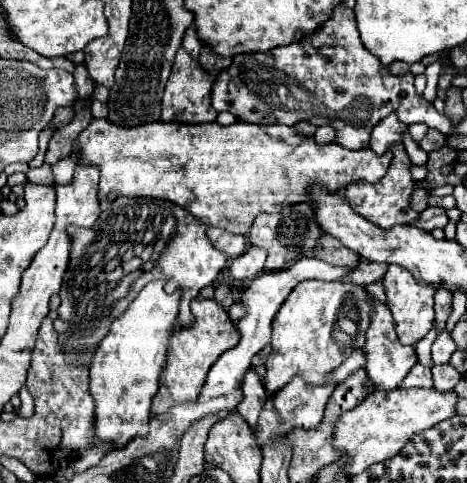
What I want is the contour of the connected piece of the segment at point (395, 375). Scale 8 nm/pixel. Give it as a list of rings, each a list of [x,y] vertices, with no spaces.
[[[373,300],[373,314],[371,314],[371,324],[367,328],[367,342],[363,346],[367,364],[367,376],[377,384],[377,390],[395,390],[399,386],[399,382],[407,376],[407,372],[417,364],[417,354],[413,346],[403,346],[397,340],[395,334],[395,326],[393,326],[393,316],[389,312],[389,308],[379,302]]]

